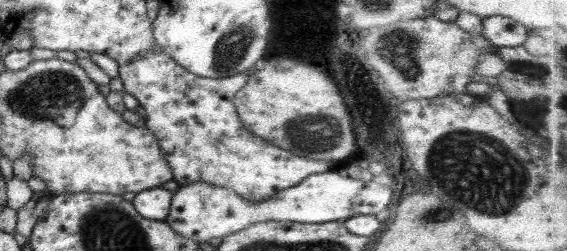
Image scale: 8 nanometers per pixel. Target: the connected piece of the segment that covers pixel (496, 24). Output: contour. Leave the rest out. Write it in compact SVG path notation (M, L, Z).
M501 16L481 19L480 31L493 48L519 46L530 33L523 25Z

